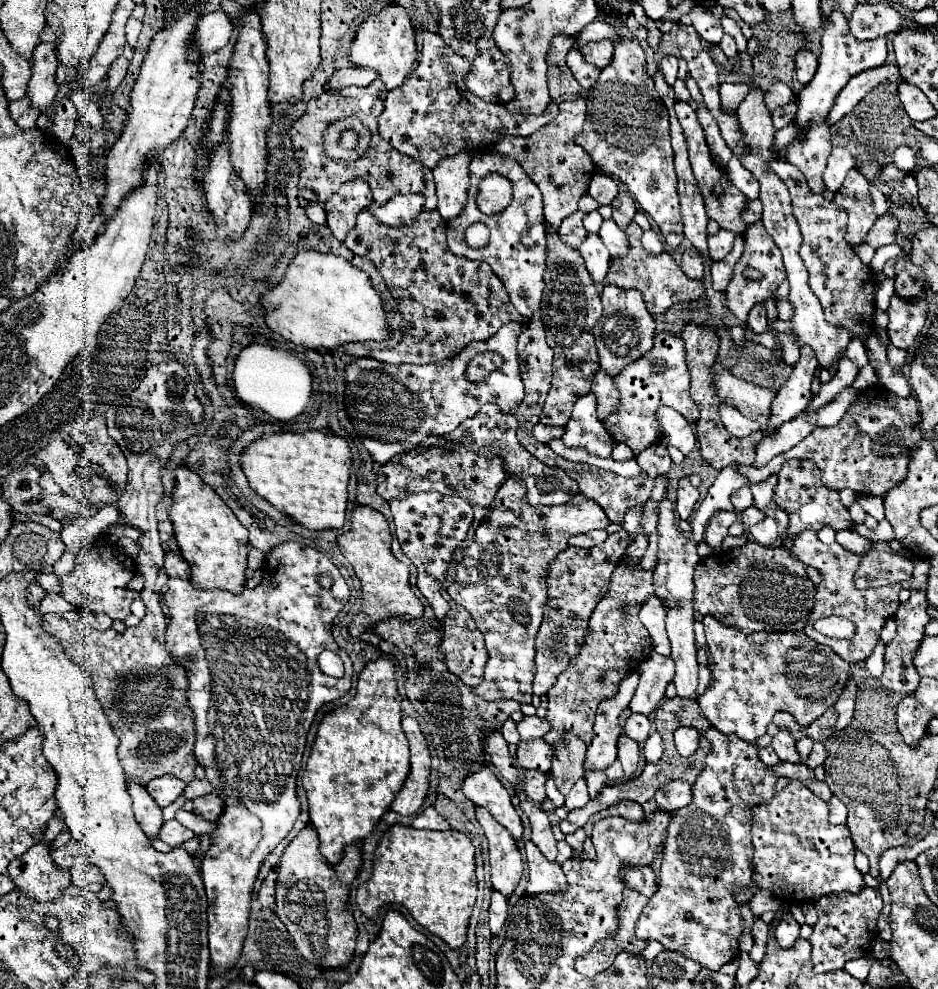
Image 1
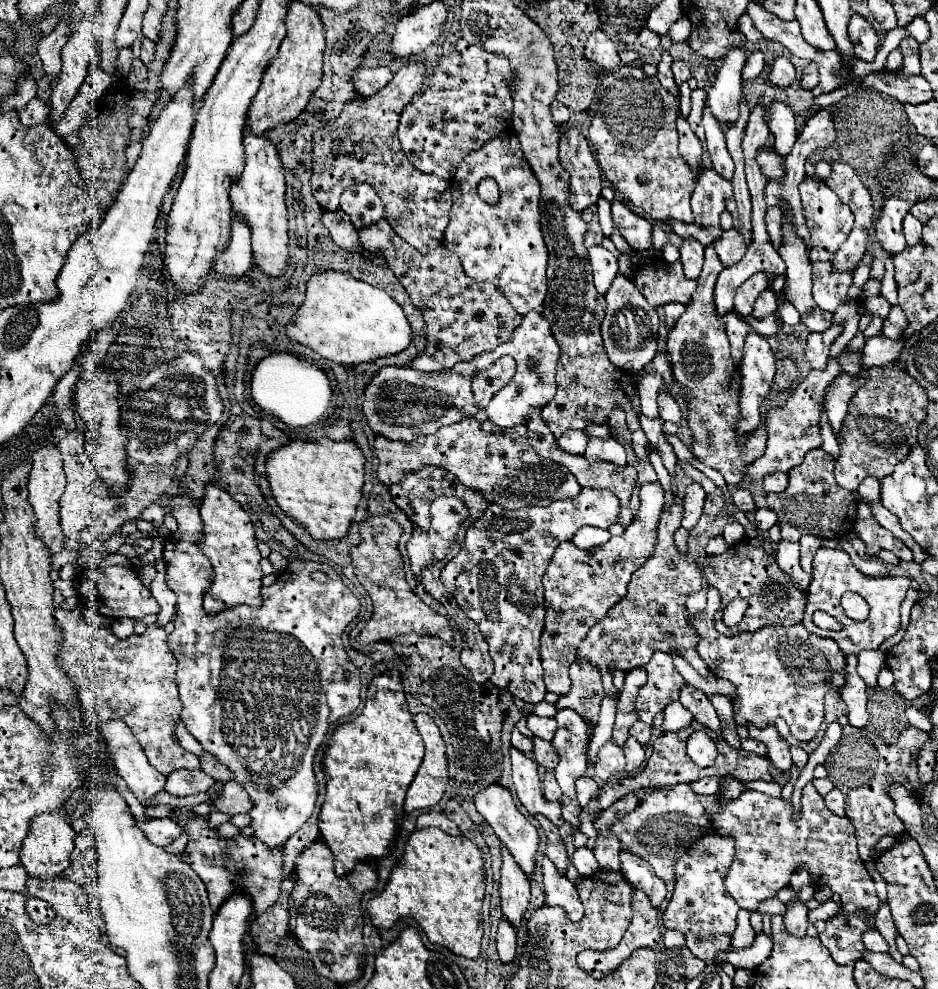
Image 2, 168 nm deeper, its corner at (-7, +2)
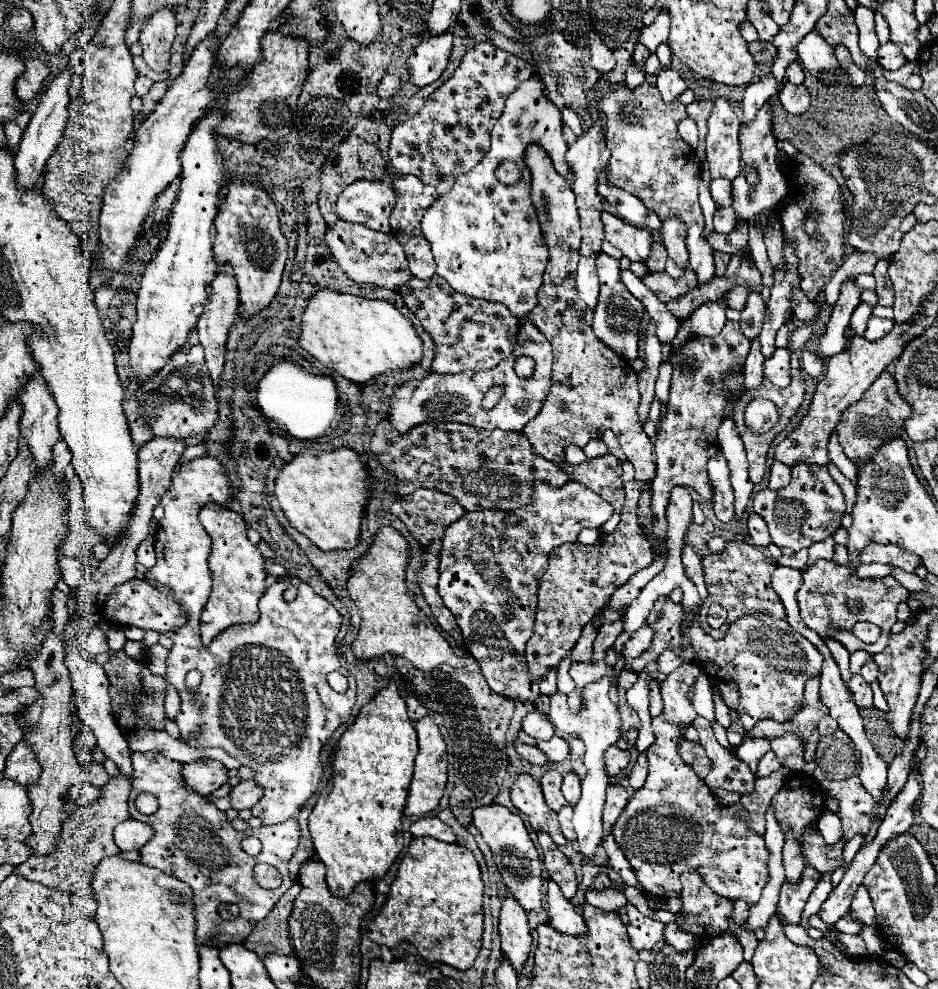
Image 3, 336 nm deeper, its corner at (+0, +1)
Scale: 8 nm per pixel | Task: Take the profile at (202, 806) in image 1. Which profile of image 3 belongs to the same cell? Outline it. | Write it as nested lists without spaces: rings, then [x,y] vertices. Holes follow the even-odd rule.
[[[249,779],[249,781],[241,781],[239,785],[235,785],[229,797],[231,797],[231,803],[235,809],[239,809],[239,811],[251,809],[263,797],[263,789],[253,779]]]

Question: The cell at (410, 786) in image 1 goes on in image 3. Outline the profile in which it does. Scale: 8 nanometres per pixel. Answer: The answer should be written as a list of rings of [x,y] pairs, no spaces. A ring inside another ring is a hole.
[[[431,717],[419,719],[415,729],[417,729],[417,737],[419,737],[419,753],[415,757],[415,773],[413,773],[413,781],[411,781],[411,789],[409,789],[409,797],[407,797],[405,815],[423,817],[429,811],[433,811],[443,797],[445,783],[447,783],[447,749],[445,749],[443,735]]]

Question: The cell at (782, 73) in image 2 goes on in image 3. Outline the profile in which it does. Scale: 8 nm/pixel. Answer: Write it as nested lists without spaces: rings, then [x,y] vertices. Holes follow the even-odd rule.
[[[795,61],[793,65],[789,65],[789,69],[787,69],[787,73],[785,73],[785,83],[793,83],[793,85],[801,85],[803,83],[803,79],[805,79],[805,75],[803,75],[803,69],[801,69],[801,65]]]

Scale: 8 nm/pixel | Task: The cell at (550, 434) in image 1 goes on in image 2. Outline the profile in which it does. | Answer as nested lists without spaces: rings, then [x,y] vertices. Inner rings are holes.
[[[568,430],[560,438],[556,438],[556,446],[570,452],[570,454],[584,454],[588,442],[588,434],[582,430]]]

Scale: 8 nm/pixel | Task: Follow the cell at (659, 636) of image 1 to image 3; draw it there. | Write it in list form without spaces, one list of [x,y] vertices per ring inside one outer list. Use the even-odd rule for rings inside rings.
[[[767,751],[761,759],[759,759],[759,765],[757,765],[757,777],[767,777],[767,775],[771,775],[773,771],[777,771],[777,769],[781,769],[781,765],[779,765],[779,761],[777,761],[777,757],[773,757],[773,751]]]

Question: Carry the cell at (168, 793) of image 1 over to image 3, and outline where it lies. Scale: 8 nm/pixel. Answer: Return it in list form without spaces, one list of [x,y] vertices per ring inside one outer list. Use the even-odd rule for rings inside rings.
[[[195,761],[183,765],[183,783],[201,793],[201,795],[211,795],[215,789],[225,785],[229,779],[229,771],[221,761]]]

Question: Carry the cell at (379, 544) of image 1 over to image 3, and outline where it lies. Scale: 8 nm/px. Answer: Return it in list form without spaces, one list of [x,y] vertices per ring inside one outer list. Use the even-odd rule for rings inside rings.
[[[381,527],[367,555],[357,561],[353,577],[349,577],[347,591],[361,615],[361,629],[353,641],[353,653],[361,661],[381,659],[385,653],[405,657],[413,667],[421,671],[433,671],[439,665],[465,667],[463,659],[457,657],[447,639],[435,629],[431,619],[415,605],[407,595],[405,569],[409,563],[409,543],[393,527]]]

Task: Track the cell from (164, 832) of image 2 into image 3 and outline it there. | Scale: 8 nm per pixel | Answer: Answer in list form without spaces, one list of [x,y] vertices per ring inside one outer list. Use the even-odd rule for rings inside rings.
[[[129,819],[115,827],[113,837],[115,837],[115,845],[121,851],[133,851],[133,849],[141,849],[141,845],[145,845],[145,841],[153,837],[153,829],[149,829],[149,825],[145,823]]]

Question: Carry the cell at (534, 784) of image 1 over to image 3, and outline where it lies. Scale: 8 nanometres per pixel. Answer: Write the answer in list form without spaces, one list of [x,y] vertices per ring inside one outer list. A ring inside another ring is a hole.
[[[549,769],[549,771],[541,777],[541,787],[543,787],[545,801],[547,801],[547,805],[549,805],[553,811],[561,811],[563,807],[569,805],[569,803],[565,801],[565,797],[561,795],[561,783],[563,783],[563,777],[561,777],[561,773],[555,771],[555,769]]]

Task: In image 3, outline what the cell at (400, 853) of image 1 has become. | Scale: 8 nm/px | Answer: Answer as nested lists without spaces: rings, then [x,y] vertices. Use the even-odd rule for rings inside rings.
[[[415,837],[399,863],[387,903],[369,923],[367,935],[377,945],[387,945],[389,949],[395,949],[401,941],[409,941],[429,963],[445,963],[459,971],[471,969],[483,945],[483,881],[473,853],[457,843],[447,845],[431,837]]]

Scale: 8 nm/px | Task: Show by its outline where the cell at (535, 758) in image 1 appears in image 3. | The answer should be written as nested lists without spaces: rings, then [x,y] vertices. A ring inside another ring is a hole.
[[[555,735],[551,737],[549,741],[537,741],[537,747],[549,757],[549,761],[553,763],[559,763],[559,761],[565,761],[567,755],[569,755],[569,745],[563,737]]]

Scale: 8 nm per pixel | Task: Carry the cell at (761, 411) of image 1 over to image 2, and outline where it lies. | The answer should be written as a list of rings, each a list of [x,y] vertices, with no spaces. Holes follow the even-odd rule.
[[[844,352],[838,360],[830,360],[826,370],[812,370],[808,374],[808,378],[804,378],[788,396],[788,400],[780,406],[770,406],[766,416],[764,416],[764,424],[768,430],[768,446],[764,456],[760,456],[758,460],[750,462],[744,466],[744,476],[750,480],[762,480],[766,474],[772,472],[788,472],[790,468],[794,468],[796,464],[800,464],[804,460],[804,454],[812,448],[820,448],[822,438],[820,438],[820,404],[824,400],[824,390],[826,386],[834,380],[834,376],[838,372],[848,372],[848,374],[860,374],[860,354],[848,354]]]

